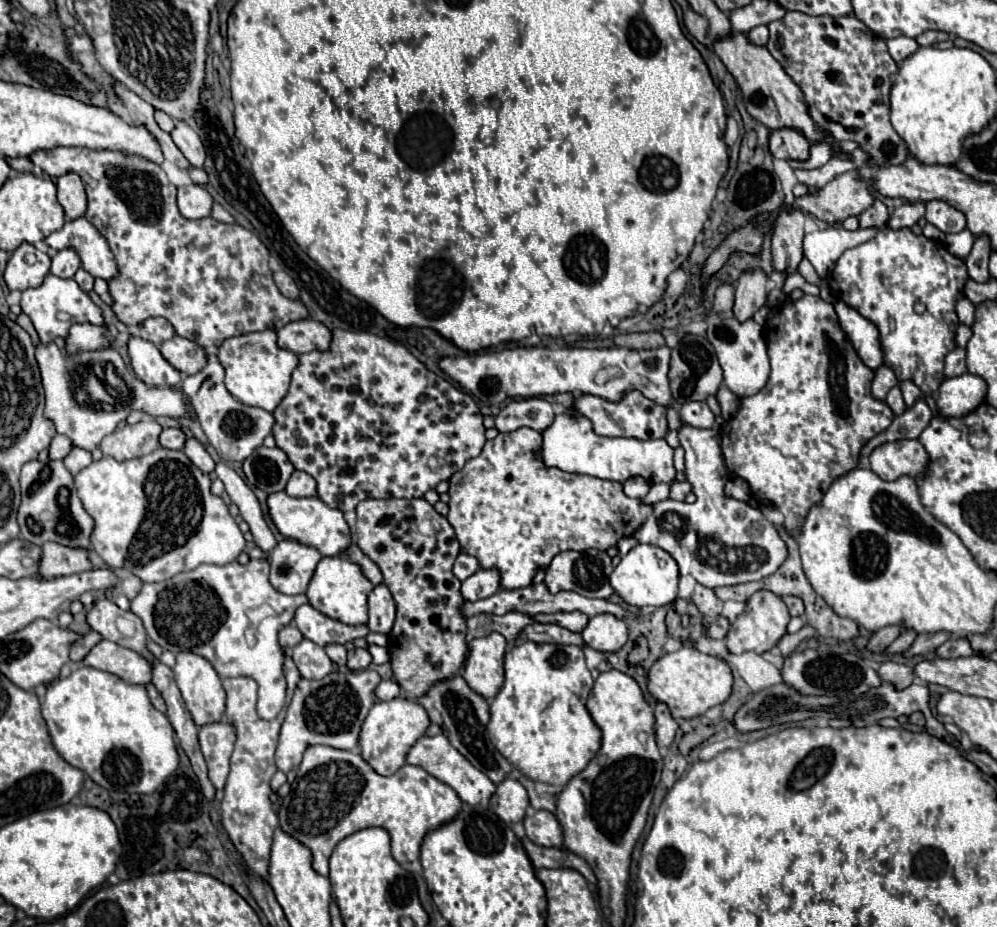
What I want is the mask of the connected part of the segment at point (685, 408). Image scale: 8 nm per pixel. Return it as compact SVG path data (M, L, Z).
M686 402L682 404L682 422L694 428L712 428L714 414L706 402Z

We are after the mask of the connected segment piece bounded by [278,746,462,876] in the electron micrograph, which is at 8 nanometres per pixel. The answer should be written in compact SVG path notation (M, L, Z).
M310 746L304 752L290 794L282 800L278 818L286 834L312 850L314 870L328 876L328 858L334 846L346 836L364 830L364 826L386 828L392 838L392 856L404 864L420 856L420 846L428 832L452 822L460 810L460 796L418 766L404 764L396 774L380 776L358 752Z

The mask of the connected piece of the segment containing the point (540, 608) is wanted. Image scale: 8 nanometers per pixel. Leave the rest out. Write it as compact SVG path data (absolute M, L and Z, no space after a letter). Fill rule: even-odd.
M530 584L526 588L518 588L518 590L498 590L494 596L490 598L484 598L484 600L478 600L478 602L464 602L462 606L462 612L464 616L474 616L474 614L482 614L482 612L488 612L488 614L506 614L506 612L526 612L530 616L534 614L540 614L540 612L572 612L572 610L580 610L584 612L586 616L596 616L596 614L614 614L618 618L624 618L626 620L626 610L620 608L618 604L612 604L610 600L600 600L600 598L586 598L582 594L576 594L576 592L558 592L558 594L550 594L546 584Z

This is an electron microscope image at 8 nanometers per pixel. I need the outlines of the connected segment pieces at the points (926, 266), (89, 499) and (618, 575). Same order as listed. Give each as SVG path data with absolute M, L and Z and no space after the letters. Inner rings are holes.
M886 226L886 228L882 228L882 232L880 232L874 240L868 240L868 242L856 246L856 248L844 250L844 254L838 258L834 270L832 270L830 276L828 276L828 286L830 286L830 290L834 292L834 296L836 296L838 300L844 300L848 306L856 308L864 318L872 320L872 322L878 326L878 330L880 330L880 342L882 342L882 350L884 350L884 364L890 364L890 368L894 368L896 378L898 378L898 380L914 380L916 386L918 386L924 394L932 394L934 390L938 390L938 386L940 386L942 380L944 380L944 356L946 356L950 350L956 348L954 332L956 332L956 328L958 328L958 316L956 316L954 306L956 306L956 300L960 300L962 294L964 294L962 290L964 290L966 280L968 280L968 272L966 272L964 260L952 256L940 242L928 240L924 234L916 236L910 228L894 230L894 228L888 228L888 226ZM918 298L926 304L926 312L924 312L924 314L916 314L916 312L914 312L914 300L918 300Z
M158 448L152 454L118 462L110 456L92 462L74 476L78 498L84 510L94 520L90 536L92 550L110 566L124 568L142 582L164 582L178 572L194 570L198 564L228 564L234 562L246 548L246 538L230 516L228 506L220 496L210 492L210 478L180 450Z
M638 544L626 556L622 556L620 564L610 576L610 584L632 606L666 606L678 598L678 564L662 548Z

